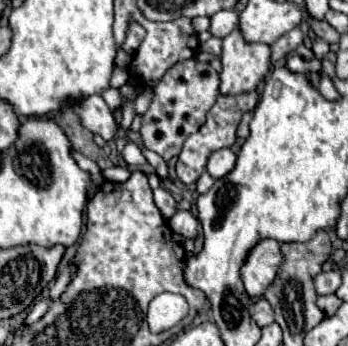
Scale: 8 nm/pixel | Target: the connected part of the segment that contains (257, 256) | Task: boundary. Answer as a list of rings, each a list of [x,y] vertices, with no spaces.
[[[261,239],[241,265],[241,279],[249,297],[257,299],[275,279],[275,271],[283,255],[279,255],[279,243],[275,239]]]

